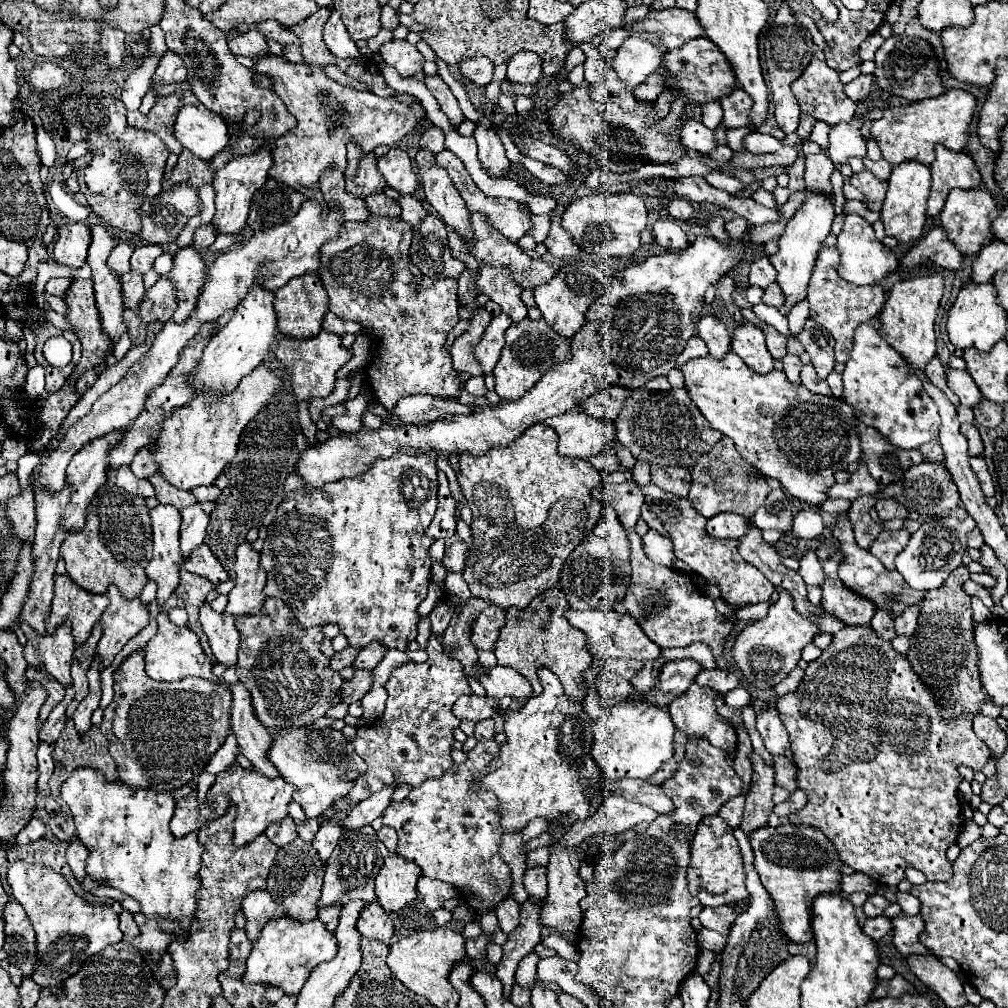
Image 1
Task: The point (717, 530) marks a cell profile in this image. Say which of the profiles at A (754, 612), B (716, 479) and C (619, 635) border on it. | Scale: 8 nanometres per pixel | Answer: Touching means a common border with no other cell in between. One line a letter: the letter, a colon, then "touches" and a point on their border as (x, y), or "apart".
A: apart
B: touches (730, 512)
C: apart

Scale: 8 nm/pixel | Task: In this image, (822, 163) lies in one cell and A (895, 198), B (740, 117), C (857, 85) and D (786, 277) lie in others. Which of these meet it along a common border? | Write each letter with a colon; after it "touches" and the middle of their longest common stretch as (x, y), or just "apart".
A: apart
B: apart
C: apart
D: touches (818, 194)

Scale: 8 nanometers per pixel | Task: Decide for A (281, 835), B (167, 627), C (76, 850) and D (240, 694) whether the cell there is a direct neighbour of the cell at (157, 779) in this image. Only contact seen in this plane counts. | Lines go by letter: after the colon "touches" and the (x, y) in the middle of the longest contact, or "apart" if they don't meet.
A: apart
B: touches (171, 681)
C: apart
D: touches (230, 709)

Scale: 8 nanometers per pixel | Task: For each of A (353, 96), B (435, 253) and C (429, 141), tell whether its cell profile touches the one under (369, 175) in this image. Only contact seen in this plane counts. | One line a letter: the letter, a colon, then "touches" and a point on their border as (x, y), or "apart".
A: touches (358, 150)
B: apart
C: apart

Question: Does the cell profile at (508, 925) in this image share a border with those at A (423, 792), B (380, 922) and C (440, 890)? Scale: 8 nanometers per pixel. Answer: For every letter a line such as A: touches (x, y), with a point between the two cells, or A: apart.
A: touches (500, 901)
B: apart
C: apart

